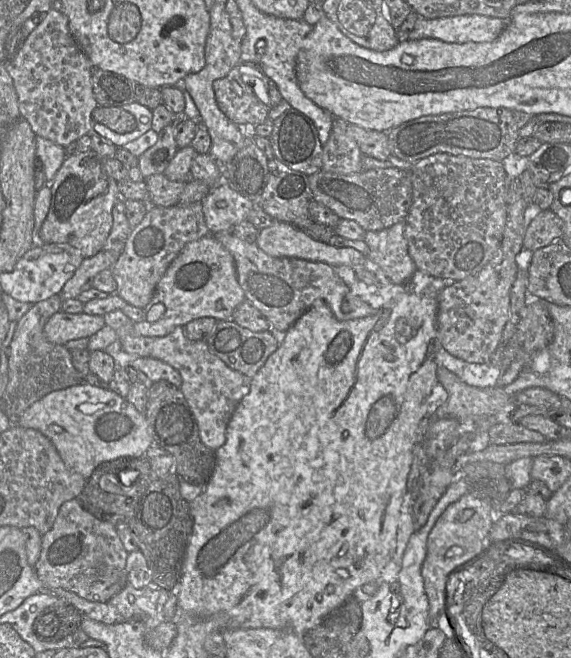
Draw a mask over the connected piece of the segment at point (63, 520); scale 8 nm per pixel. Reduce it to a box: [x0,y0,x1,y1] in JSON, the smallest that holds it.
[34,498,128,602]

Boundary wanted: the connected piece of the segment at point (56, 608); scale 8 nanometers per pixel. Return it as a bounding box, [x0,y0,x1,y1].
[33,605,82,641]

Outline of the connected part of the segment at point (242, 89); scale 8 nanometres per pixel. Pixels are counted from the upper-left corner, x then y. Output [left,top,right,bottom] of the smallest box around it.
[213,66,271,129]

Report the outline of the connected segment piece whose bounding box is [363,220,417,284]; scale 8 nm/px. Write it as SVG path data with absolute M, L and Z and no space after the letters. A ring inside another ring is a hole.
M405 221L380 231L366 231L363 241L369 248L367 259L377 264L385 275L395 284L406 284L415 274L417 267L408 253L404 234Z

